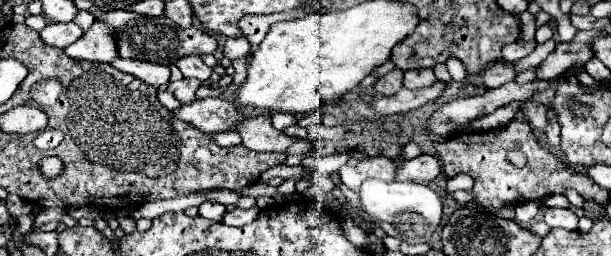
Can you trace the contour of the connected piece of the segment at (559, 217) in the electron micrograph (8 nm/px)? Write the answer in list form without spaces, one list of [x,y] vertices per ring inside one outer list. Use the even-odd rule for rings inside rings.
[[[561,207],[545,209],[543,221],[549,227],[561,227],[561,229],[567,229],[567,231],[577,231],[577,215],[571,209],[561,209]]]

